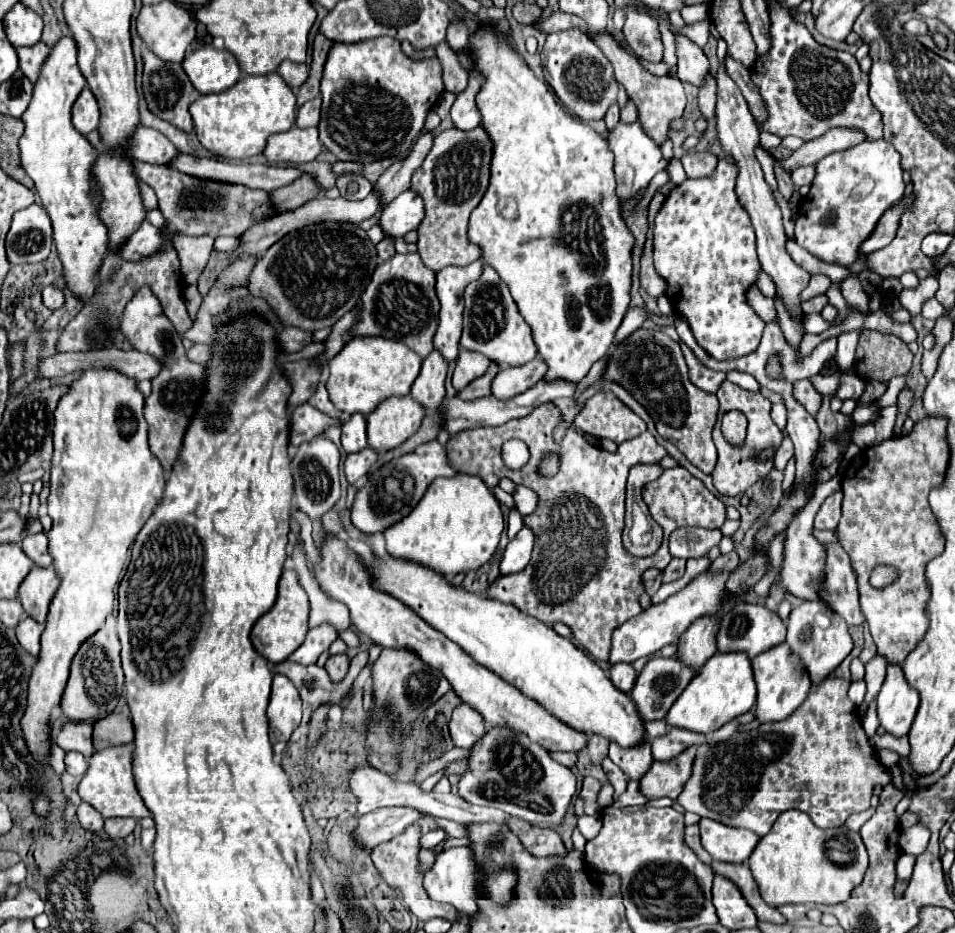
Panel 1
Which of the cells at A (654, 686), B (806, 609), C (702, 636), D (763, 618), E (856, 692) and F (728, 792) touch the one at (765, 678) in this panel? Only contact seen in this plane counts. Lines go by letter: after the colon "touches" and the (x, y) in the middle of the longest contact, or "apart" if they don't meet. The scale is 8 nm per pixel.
A: apart
B: touches (800, 660)
C: apart
D: touches (768, 649)
E: apart
F: touches (791, 712)

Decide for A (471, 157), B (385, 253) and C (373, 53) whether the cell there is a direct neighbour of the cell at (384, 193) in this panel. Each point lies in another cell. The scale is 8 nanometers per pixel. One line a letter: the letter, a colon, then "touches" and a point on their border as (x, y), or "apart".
A: touches (422, 162)
B: apart
C: touches (412, 147)

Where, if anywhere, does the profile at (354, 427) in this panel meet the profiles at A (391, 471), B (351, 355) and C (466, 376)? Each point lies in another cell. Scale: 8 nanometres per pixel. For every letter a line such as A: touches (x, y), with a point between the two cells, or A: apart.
A: apart
B: touches (356, 412)
C: apart

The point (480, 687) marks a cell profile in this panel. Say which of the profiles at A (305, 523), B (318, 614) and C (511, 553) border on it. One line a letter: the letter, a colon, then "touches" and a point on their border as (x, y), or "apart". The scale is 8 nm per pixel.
A: touches (320, 557)
B: touches (334, 598)
C: apart

